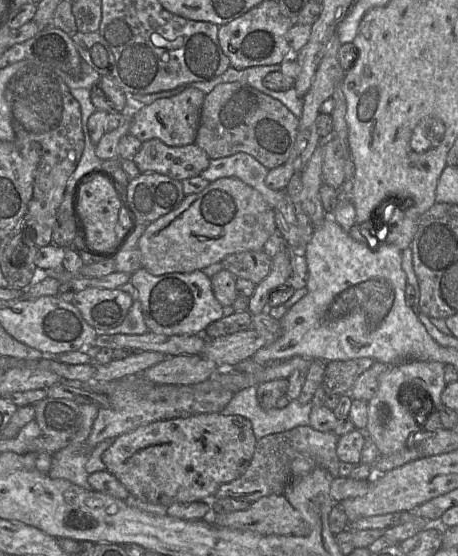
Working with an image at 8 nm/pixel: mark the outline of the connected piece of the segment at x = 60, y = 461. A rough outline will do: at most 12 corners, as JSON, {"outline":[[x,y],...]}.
{"outline":[[78,404],[81,425],[52,456],[48,476],[93,490],[87,481],[87,439],[98,414]]}

